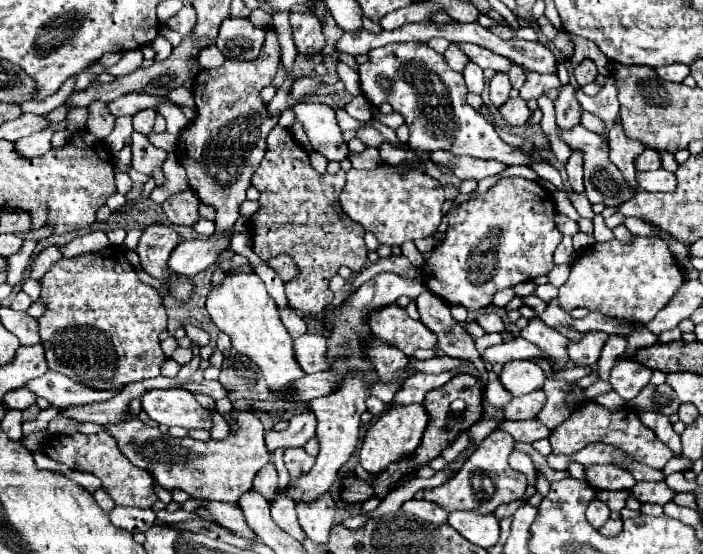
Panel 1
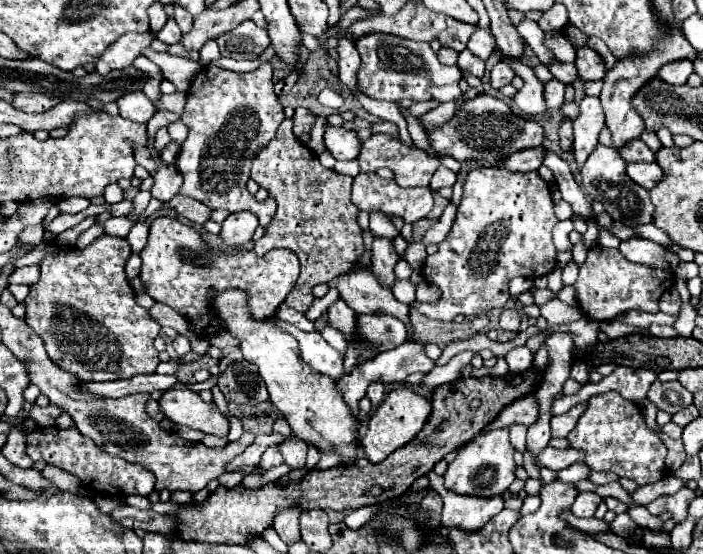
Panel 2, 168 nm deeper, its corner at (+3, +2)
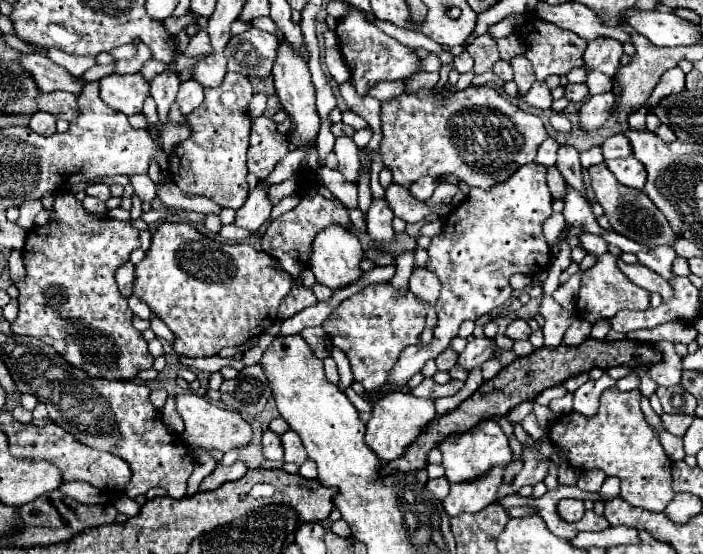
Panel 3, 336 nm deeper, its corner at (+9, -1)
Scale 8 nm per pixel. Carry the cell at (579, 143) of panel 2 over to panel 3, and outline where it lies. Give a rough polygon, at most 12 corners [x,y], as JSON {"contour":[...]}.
{"contour":[[613,92],[591,96],[581,112],[583,130],[605,124]]}

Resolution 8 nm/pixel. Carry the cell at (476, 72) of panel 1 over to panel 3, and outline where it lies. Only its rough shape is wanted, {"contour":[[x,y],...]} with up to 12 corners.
{"contour":[[467,50],[453,58],[459,72],[473,68],[473,58]]}

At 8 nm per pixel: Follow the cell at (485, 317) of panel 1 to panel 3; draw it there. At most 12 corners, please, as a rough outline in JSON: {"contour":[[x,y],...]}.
{"contour":[[513,320],[507,326],[511,340],[527,340],[531,326],[525,320]]}

